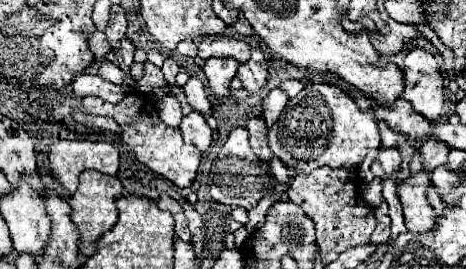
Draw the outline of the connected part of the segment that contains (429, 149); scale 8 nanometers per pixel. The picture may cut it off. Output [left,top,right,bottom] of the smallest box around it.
[420,138,450,174]

